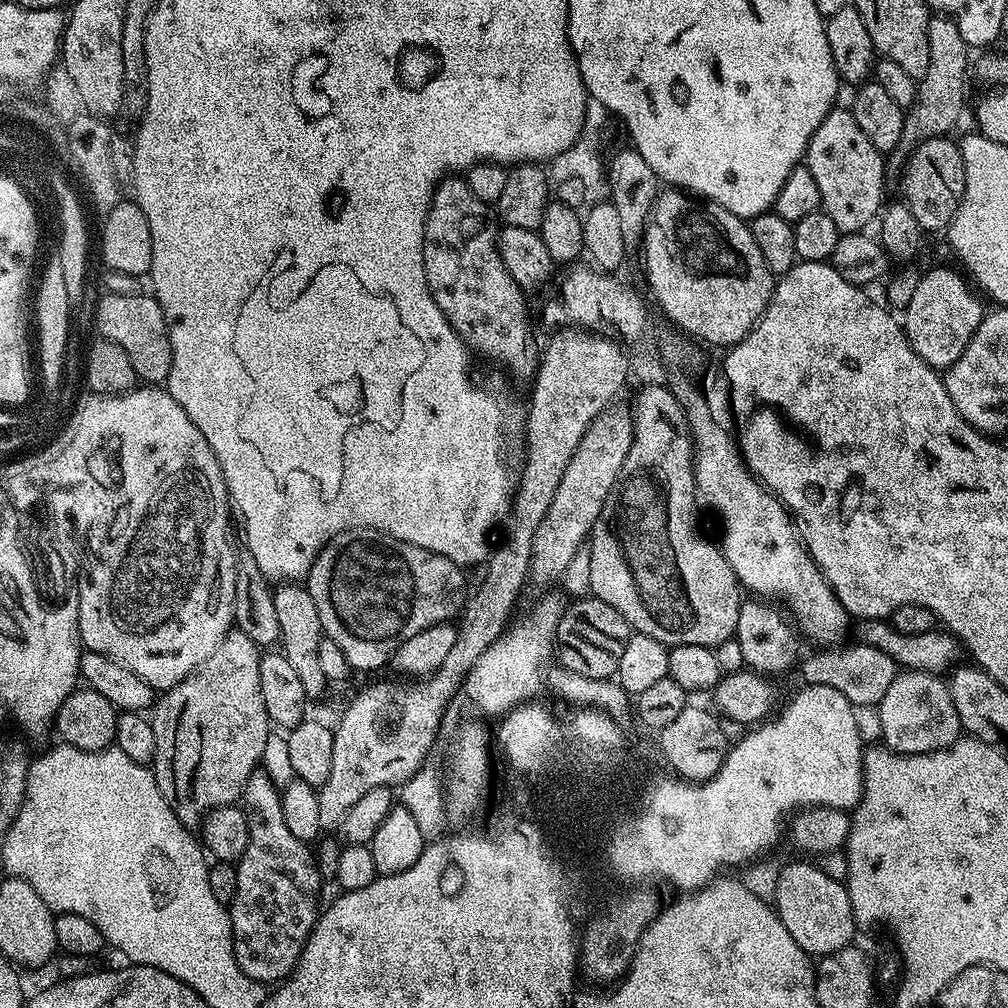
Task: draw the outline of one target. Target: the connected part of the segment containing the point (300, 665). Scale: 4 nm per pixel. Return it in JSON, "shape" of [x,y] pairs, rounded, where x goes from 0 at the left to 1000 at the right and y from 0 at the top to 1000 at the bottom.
{"shape":[[[282,577],[271,586],[272,605],[276,605],[277,642],[282,652],[292,661],[296,674],[300,677],[300,685],[307,695],[313,694],[326,682],[323,669],[319,669],[319,660],[315,654],[315,641],[323,634],[319,613],[315,613],[315,601],[312,601],[312,593],[305,582],[298,577]]]}

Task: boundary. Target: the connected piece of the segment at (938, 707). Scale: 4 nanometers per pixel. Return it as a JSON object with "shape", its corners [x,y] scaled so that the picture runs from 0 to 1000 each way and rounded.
{"shape":[[[894,666],[887,677],[883,677],[883,685],[879,685],[874,692],[871,705],[873,726],[877,729],[876,741],[884,742],[886,746],[900,750],[929,746],[933,742],[942,741],[954,729],[950,704],[946,704],[939,678],[923,667]]]}

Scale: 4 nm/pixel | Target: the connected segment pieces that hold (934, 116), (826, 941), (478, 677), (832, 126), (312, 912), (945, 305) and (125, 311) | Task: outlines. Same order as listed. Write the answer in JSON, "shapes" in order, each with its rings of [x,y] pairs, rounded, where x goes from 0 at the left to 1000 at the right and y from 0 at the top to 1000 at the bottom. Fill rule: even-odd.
{"shapes":[[[[925,14],[921,17],[921,41],[923,42],[923,65],[919,73],[912,76],[909,87],[909,100],[897,112],[897,128],[893,137],[892,149],[884,152],[883,159],[896,164],[898,153],[904,152],[909,144],[928,135],[940,135],[943,127],[952,119],[956,111],[956,86],[962,75],[962,49],[954,38],[950,26],[944,17],[936,14]],[[896,152],[896,153],[895,153]]],[[[809,856],[778,857],[775,860],[768,900],[776,919],[784,923],[784,931],[788,931],[788,935],[792,935],[792,938],[807,950],[822,948],[842,939],[846,936],[845,928],[851,924],[840,880],[834,874],[815,867]]],[[[552,591],[538,592],[529,601],[528,608],[518,612],[512,620],[509,618],[485,641],[470,663],[464,667],[459,677],[458,690],[461,690],[478,709],[496,712],[518,696],[535,691],[532,689],[538,686],[542,660],[550,647],[552,622],[561,602],[561,596],[556,596]]],[[[826,106],[815,117],[815,125],[808,129],[802,142],[800,166],[808,173],[815,209],[823,214],[830,228],[836,231],[856,231],[860,222],[870,217],[877,198],[878,156],[859,137],[859,132],[847,121],[840,106]]],[[[260,764],[248,768],[240,791],[242,811],[246,816],[246,835],[242,846],[233,854],[236,883],[226,901],[226,910],[230,913],[232,950],[236,958],[240,958],[240,966],[252,970],[263,978],[285,972],[298,953],[306,928],[313,918],[315,908],[313,892],[317,889],[317,877],[319,878],[311,842],[303,834],[292,831],[292,827],[288,827],[287,821],[284,820],[278,788],[279,783]]],[[[936,264],[920,267],[903,296],[903,304],[895,307],[895,324],[903,343],[911,355],[930,367],[938,367],[954,351],[978,309],[978,303],[956,283],[957,275],[953,274]]],[[[107,290],[95,302],[95,325],[100,334],[125,347],[136,378],[159,383],[166,378],[171,362],[167,320],[154,293],[134,294],[131,290]]]]}

